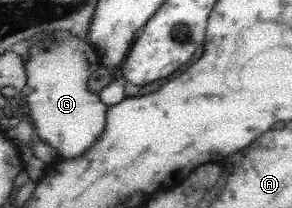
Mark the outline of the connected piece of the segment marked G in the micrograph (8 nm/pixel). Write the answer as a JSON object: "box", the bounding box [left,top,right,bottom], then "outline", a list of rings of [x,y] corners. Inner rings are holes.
{"box":[20,31,106,159],"outline":[[[59,31],[39,33],[42,42],[28,49],[24,59],[26,65],[26,86],[20,90],[29,109],[31,123],[40,141],[57,150],[59,159],[73,159],[93,147],[106,125],[105,107],[85,89],[91,71],[101,66],[93,47],[85,41],[81,43],[71,34]],[[47,34],[55,34],[59,40],[52,42]]]}

